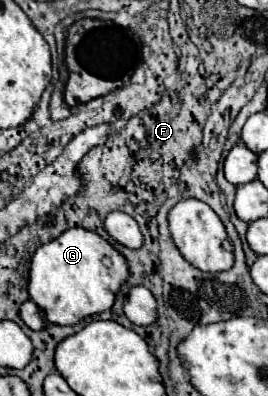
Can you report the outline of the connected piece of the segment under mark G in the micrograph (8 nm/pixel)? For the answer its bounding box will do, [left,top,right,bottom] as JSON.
[28,228,128,326]

